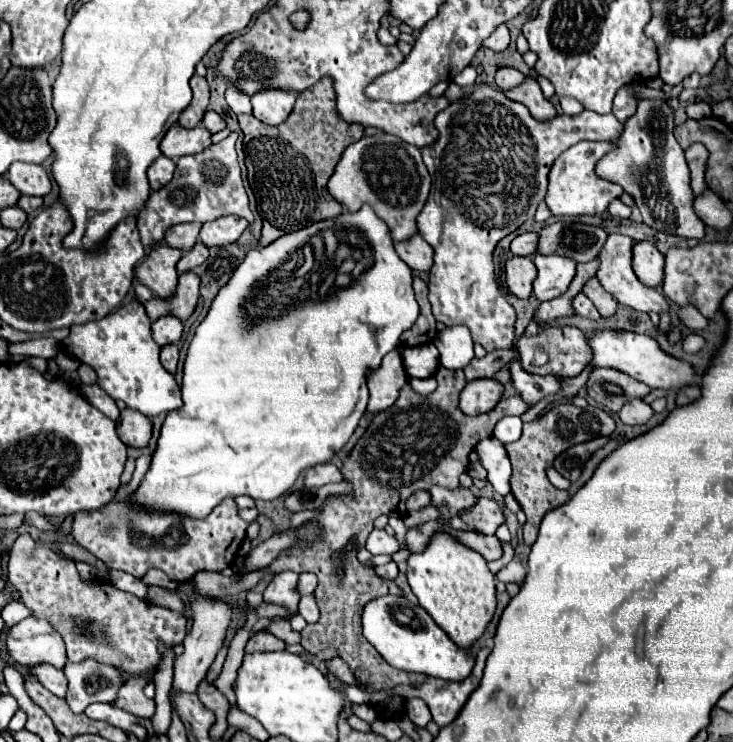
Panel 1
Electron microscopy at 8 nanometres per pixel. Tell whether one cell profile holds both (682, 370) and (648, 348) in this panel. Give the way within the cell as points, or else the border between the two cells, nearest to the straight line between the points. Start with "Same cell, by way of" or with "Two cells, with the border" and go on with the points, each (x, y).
Same cell, by way of (664, 359)

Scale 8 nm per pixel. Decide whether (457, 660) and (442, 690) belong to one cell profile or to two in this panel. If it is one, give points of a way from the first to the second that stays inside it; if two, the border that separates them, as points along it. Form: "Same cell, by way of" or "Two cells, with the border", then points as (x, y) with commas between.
Two cells, with the border (429, 677), (437, 677), (440, 679), (445, 679), (453, 682), (462, 682), (462, 679), (465, 679), (472, 672), (472, 669), (475, 665), (475, 658)

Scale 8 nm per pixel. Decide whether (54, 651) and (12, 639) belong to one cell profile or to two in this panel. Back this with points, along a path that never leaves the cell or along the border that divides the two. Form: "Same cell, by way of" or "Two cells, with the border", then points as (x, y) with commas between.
Same cell, by way of (18, 645)

